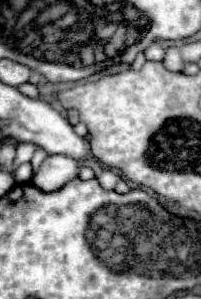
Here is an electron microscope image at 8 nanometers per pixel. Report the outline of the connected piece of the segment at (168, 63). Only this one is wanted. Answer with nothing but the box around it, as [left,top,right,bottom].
[163,47,183,71]

